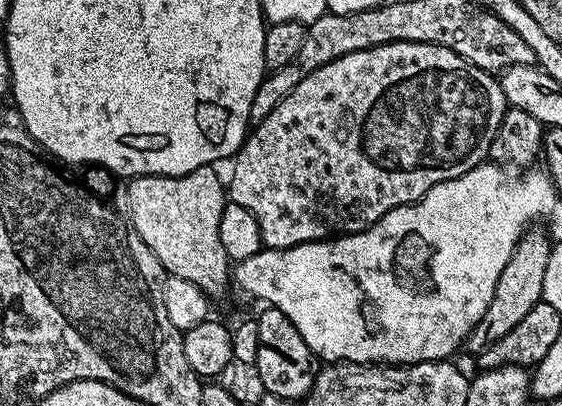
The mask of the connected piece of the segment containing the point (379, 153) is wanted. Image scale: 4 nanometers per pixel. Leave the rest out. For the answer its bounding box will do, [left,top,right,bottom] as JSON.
[227,43,507,249]

